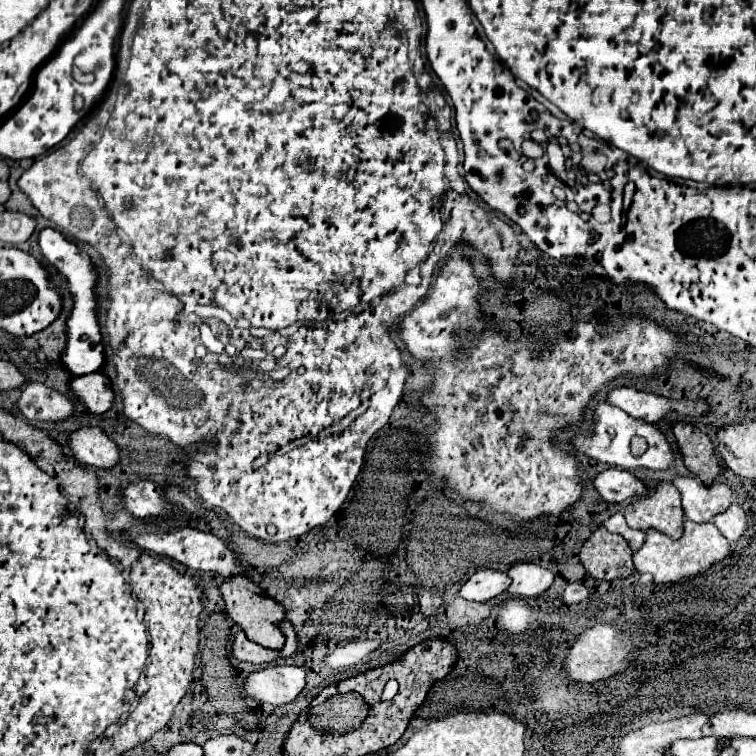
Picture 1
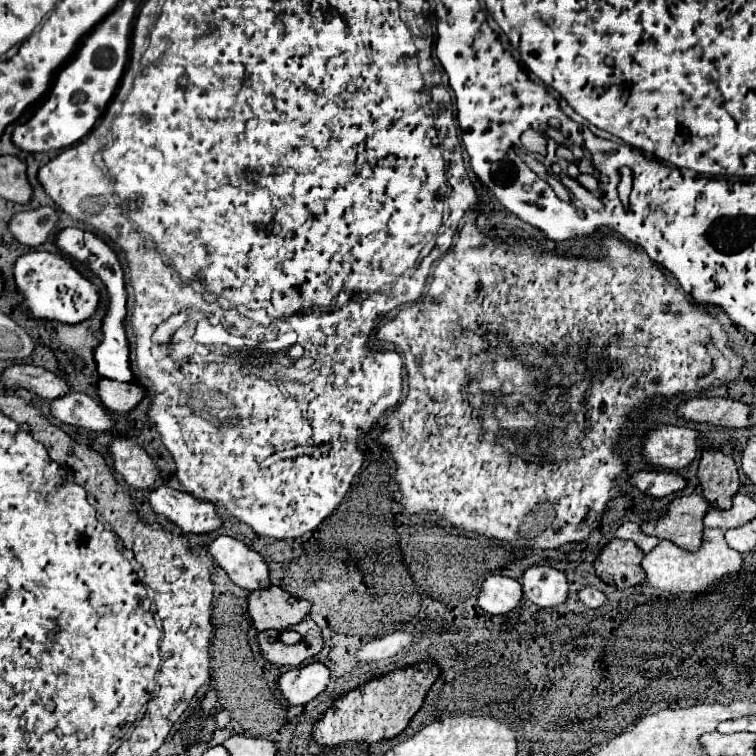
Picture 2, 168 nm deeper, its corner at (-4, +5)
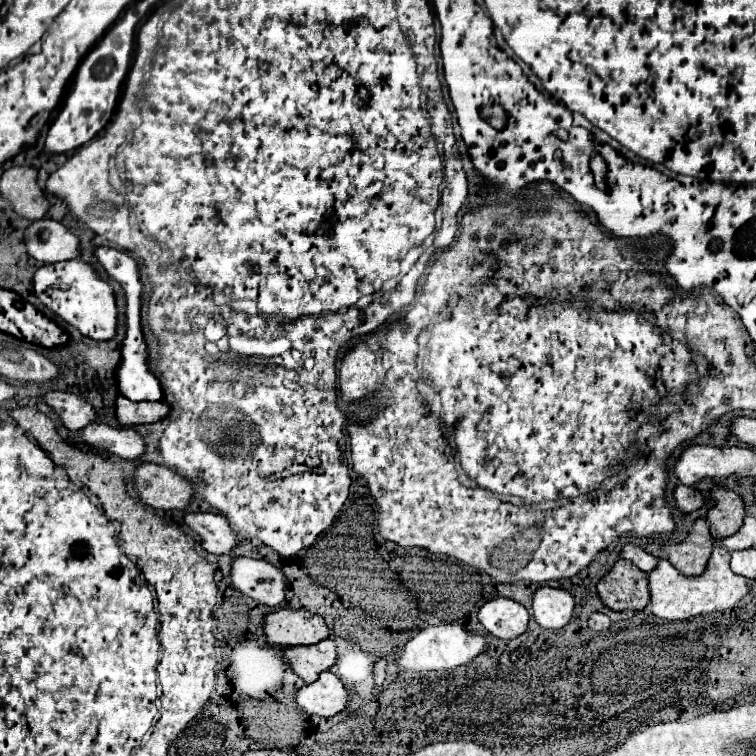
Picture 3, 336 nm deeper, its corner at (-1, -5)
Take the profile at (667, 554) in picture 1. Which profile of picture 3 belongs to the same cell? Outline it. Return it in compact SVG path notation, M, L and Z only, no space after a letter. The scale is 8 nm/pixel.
M722 546L714 548L708 568L702 576L696 576L696 578L682 576L668 560L660 560L656 570L652 574L648 574L648 582L650 582L650 594L652 594L648 610L654 616L668 620L668 622L692 620L702 614L724 612L728 608L734 608L750 590L748 580L744 580L742 576L738 576L730 570L730 552Z

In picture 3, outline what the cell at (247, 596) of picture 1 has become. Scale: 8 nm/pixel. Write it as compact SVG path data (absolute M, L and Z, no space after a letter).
M288 608L268 614L264 632L268 642L278 646L312 646L328 638L328 626L322 616Z

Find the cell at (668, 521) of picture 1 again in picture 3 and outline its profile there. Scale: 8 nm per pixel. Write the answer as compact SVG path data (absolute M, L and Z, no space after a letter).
M698 520L692 526L688 538L678 546L658 546L658 544L646 546L646 550L658 556L660 560L670 560L670 564L684 576L700 576L706 570L712 548L714 540L710 536L706 520Z

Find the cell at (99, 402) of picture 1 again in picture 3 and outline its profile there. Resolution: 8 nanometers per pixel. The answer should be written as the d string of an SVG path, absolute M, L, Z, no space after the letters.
M124 396L116 398L116 418L122 426L154 424L168 418L170 410L166 402L132 402Z

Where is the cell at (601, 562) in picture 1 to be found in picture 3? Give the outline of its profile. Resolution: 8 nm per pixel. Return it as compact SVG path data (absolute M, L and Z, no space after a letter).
M618 560L610 574L598 582L598 594L614 612L644 610L650 602L646 572L640 572L628 560Z

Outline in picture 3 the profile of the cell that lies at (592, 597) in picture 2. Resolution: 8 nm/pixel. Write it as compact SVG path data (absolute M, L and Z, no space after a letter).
M600 612L592 614L590 620L588 620L588 626L590 626L590 630L594 630L594 632L604 632L604 630L610 628L610 624L612 624L610 618L608 618L606 614L600 614Z

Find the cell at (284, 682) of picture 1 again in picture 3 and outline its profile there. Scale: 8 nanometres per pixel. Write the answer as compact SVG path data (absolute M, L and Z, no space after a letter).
M322 672L316 682L298 690L296 702L310 716L332 718L348 708L348 692L336 674Z

